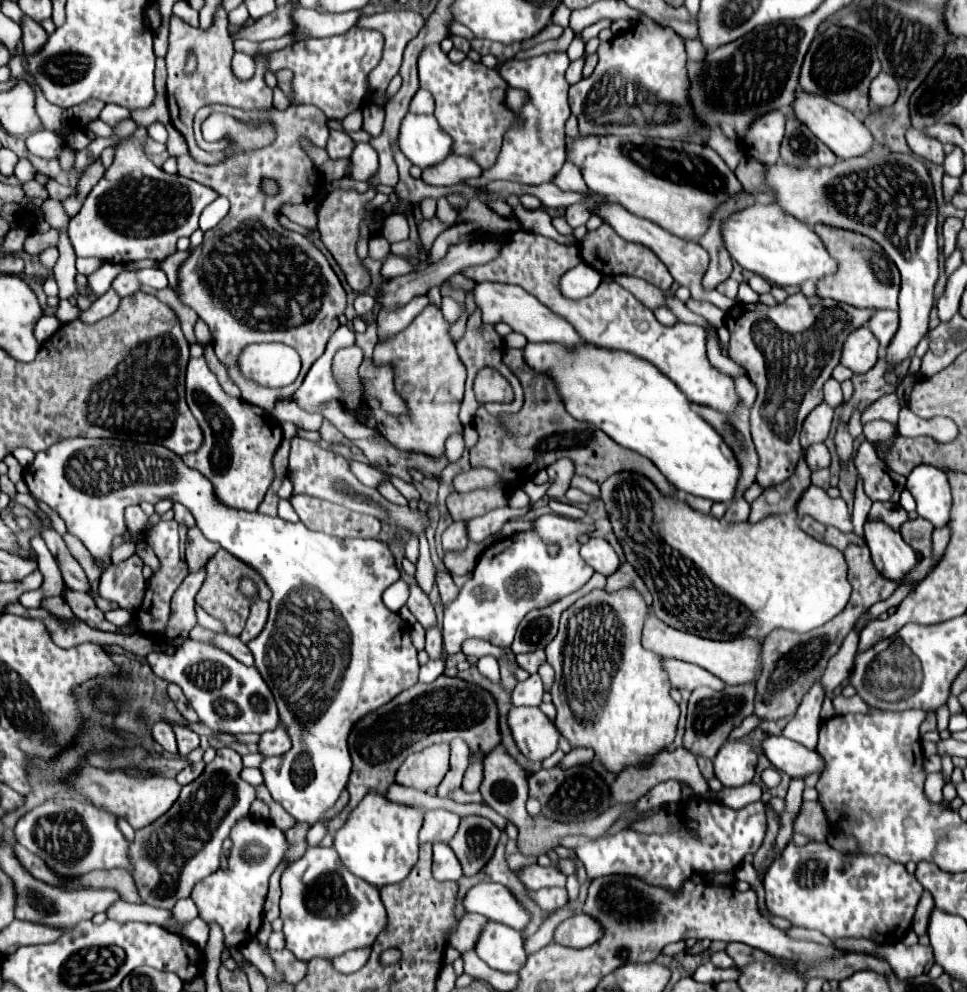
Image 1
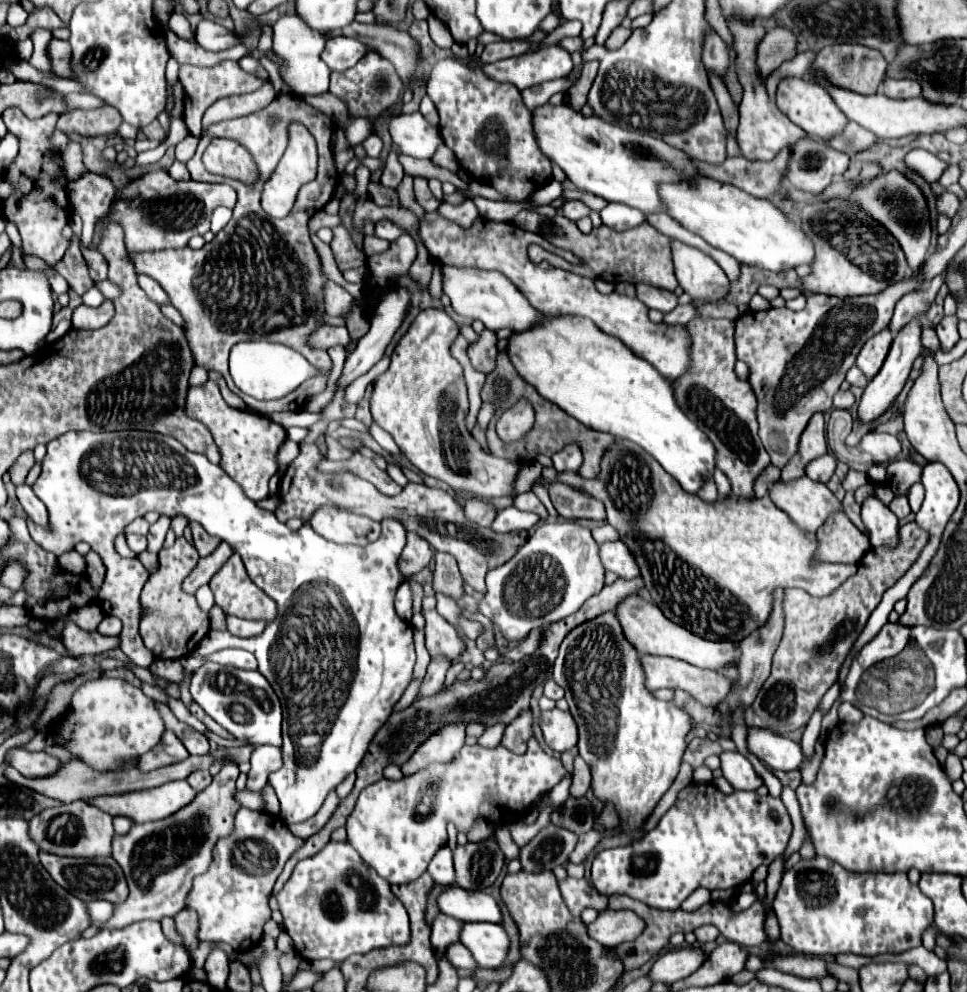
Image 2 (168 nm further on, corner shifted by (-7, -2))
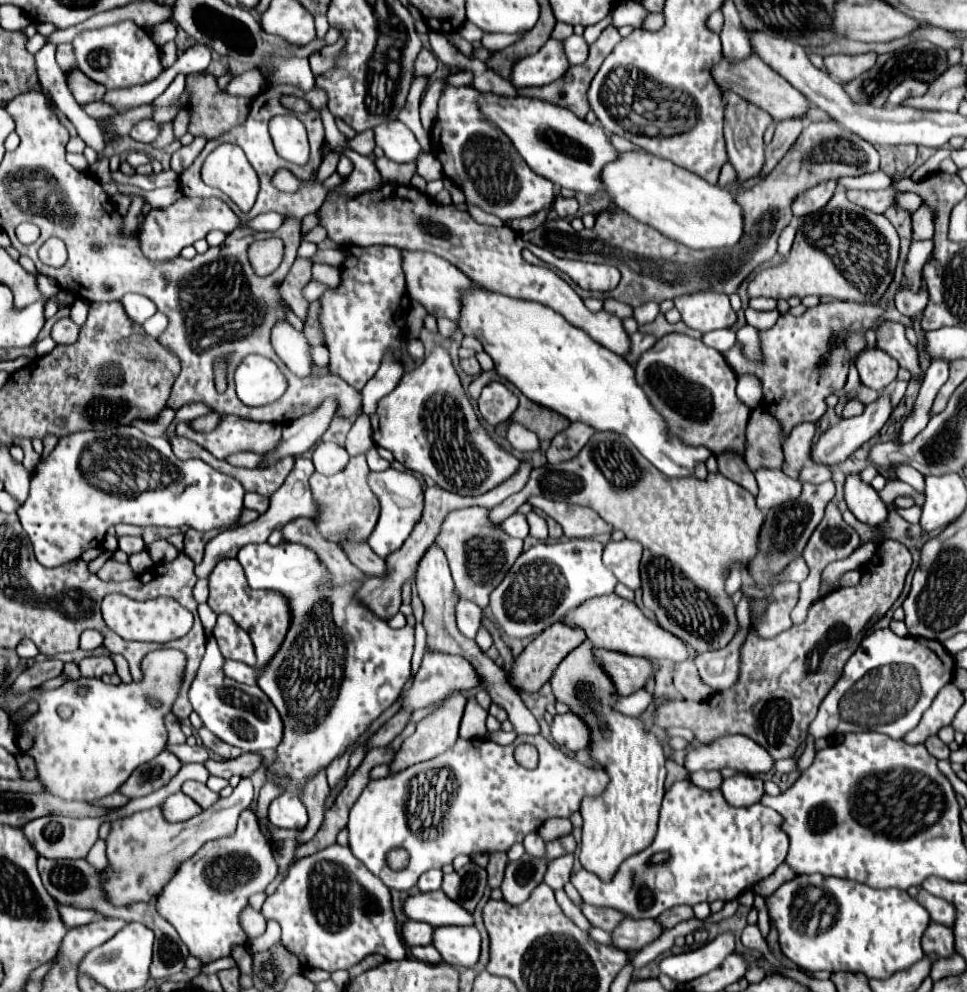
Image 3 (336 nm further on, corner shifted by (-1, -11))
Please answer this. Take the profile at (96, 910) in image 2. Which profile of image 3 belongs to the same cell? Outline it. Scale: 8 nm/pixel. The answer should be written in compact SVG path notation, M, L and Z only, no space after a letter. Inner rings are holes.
M61 903L57 905L57 911L59 911L65 927L79 927L79 925L91 923L95 919L95 913L89 909L77 909L77 907L69 907L69 905L61 905Z

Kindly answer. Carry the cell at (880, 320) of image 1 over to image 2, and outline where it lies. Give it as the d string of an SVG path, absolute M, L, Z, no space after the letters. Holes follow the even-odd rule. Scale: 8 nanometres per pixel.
M945 272L943 274L937 274L927 290L923 290L923 294L915 294L915 292L909 292L905 296L901 296L901 300L897 302L895 306L895 314L891 318L891 324L889 324L889 330L891 334L897 334L911 318L915 318L915 314L925 314L931 306L931 302L935 300L935 294L937 290L945 284Z

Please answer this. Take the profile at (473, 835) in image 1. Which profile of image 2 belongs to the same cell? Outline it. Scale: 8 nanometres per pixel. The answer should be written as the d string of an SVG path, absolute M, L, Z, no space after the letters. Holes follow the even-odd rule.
M495 838L483 842L467 842L453 850L455 882L465 890L489 888L505 866L505 854Z

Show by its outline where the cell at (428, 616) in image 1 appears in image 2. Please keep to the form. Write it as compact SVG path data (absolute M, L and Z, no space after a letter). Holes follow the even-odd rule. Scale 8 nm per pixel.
M423 610L423 616L425 616L425 640L429 654L431 656L445 654L447 658L455 660L465 648L455 628L437 610Z

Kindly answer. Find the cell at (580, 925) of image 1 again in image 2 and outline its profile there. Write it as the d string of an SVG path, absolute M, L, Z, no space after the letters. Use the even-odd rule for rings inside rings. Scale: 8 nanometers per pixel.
M601 910L599 916L587 924L587 932L605 948L617 946L619 942L629 942L643 932L643 920L635 912L627 910Z

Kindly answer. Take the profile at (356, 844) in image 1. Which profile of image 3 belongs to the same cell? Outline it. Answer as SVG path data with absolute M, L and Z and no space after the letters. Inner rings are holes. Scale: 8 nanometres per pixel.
M519 735L509 747L501 747L491 739L457 739L453 747L449 747L443 755L433 757L429 761L415 763L399 773L391 773L383 779L369 781L363 789L361 797L351 809L349 815L349 847L353 855L373 873L377 875L389 889L409 891L415 887L421 873L429 869L441 869L443 865L453 863L457 855L471 853L507 853L513 843L521 843L525 835L537 833L539 827L551 817L571 817L581 809L583 797L597 797L605 791L609 783L609 775L601 767L589 767L579 763L575 757L565 755L559 747L551 745L541 735ZM521 743L531 743L539 751L539 765L535 769L521 767L513 751ZM403 847L409 851L411 859L407 869L391 871L385 863L385 855L389 849Z

